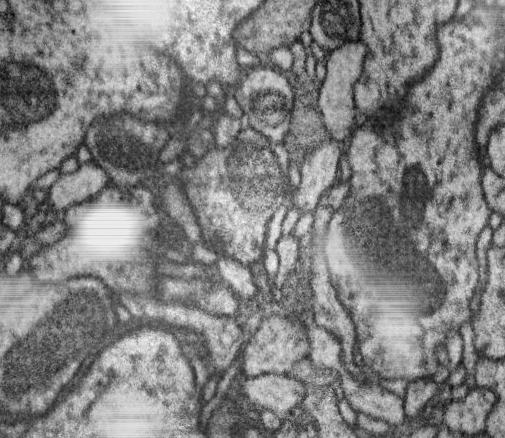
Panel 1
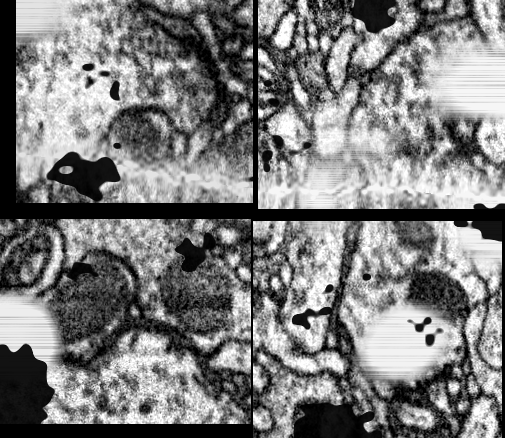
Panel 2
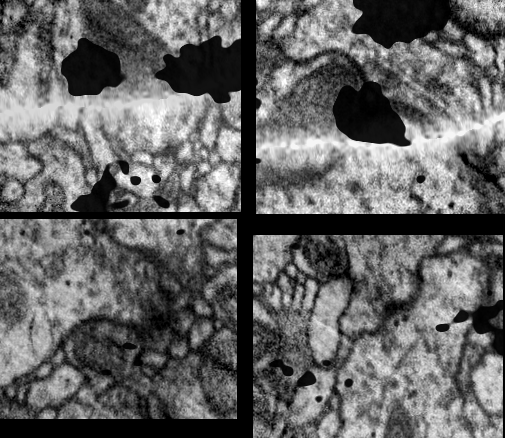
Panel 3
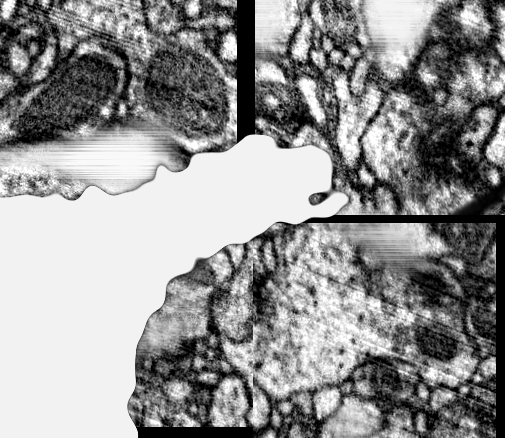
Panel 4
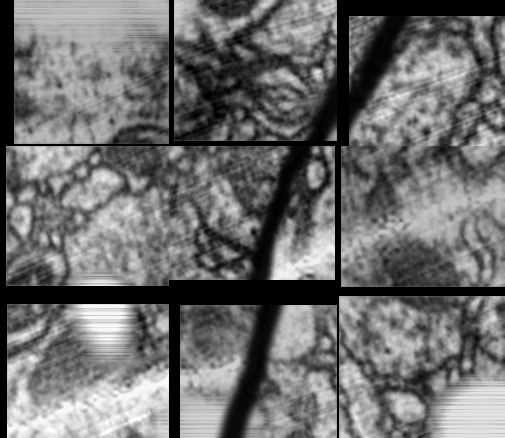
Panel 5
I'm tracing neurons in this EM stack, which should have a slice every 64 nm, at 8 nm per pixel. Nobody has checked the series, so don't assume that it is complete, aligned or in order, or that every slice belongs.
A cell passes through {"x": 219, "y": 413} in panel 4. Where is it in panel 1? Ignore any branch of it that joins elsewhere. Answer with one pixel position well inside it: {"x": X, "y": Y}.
{"x": 469, "y": 415}

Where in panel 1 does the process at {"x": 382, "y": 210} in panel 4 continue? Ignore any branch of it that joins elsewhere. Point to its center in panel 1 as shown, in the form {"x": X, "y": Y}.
{"x": 339, "y": 193}

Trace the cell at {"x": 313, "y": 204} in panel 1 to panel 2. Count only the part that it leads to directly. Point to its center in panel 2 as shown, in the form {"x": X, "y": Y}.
{"x": 330, "y": 128}

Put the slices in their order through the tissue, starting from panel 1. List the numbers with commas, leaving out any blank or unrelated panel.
1, 3, 5, 2, 4

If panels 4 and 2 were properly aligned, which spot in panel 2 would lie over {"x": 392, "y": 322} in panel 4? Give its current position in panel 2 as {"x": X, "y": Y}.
{"x": 147, "y": 72}

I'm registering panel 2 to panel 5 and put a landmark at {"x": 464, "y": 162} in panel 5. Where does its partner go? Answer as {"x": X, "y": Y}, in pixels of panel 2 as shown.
{"x": 486, "y": 161}

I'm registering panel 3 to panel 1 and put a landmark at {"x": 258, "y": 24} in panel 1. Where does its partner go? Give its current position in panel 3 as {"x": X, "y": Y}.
{"x": 231, "y": 225}

